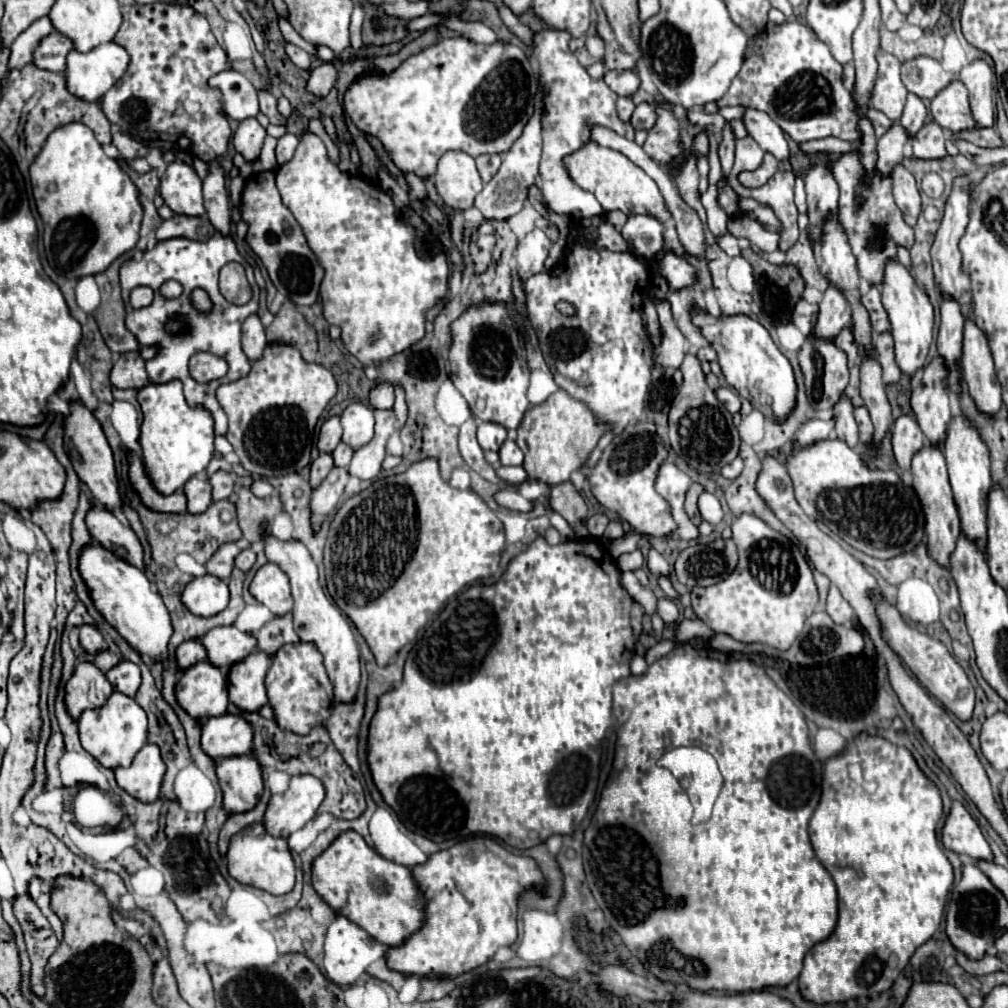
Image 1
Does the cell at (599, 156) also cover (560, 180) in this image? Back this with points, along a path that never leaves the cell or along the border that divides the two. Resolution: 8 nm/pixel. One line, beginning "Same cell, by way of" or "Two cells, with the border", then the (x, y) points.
Two cells, with the border (591, 140), (581, 149), (578, 149), (578, 151), (574, 151), (574, 154), (566, 155), (562, 159), (570, 179), (573, 179), (578, 187), (591, 194)

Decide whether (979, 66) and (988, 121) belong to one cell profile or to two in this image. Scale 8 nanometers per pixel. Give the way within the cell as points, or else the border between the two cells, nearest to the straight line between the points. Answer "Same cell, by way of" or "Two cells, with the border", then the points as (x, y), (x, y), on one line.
Same cell, by way of (979, 94)

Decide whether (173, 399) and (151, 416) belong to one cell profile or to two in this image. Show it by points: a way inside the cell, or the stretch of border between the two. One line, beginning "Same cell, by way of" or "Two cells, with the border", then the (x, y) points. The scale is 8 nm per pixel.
Same cell, by way of (164, 411)

